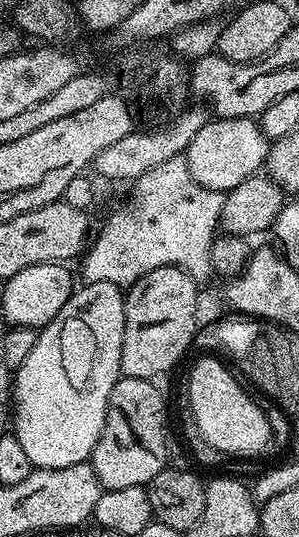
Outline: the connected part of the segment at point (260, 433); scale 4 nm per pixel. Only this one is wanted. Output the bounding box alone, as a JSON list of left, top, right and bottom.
[187,355,271,459]

